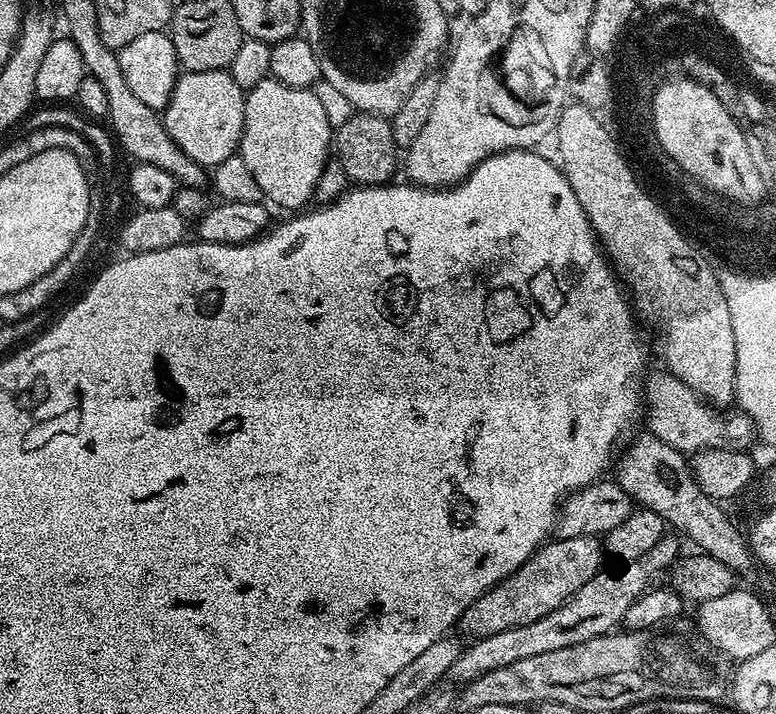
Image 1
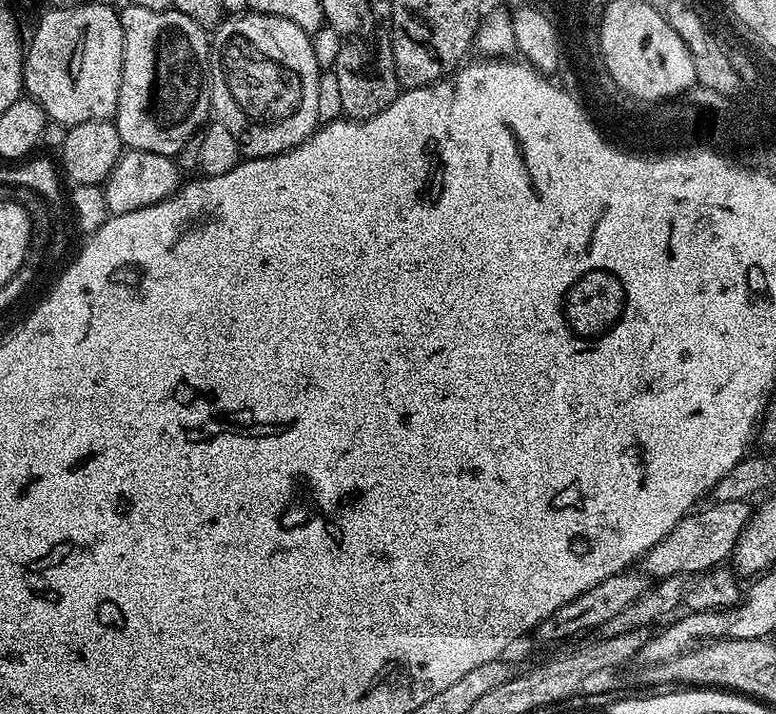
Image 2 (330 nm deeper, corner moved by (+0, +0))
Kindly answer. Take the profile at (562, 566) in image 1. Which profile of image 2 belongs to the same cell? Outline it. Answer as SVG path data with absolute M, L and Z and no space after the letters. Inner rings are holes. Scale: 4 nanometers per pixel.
M743 500L734 502L712 502L709 508L701 507L693 510L654 546L642 561L642 572L649 578L663 578L665 576L682 576L692 572L709 573L725 563L736 549L738 538L742 530L748 525L750 508Z

